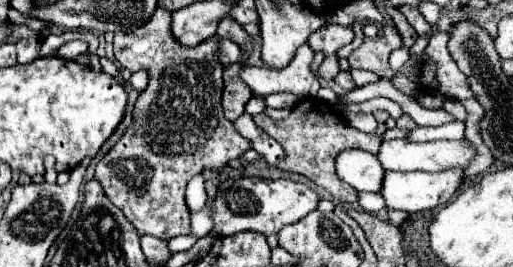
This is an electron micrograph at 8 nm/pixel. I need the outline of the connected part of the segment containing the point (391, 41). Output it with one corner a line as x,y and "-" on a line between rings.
389,25
383,29
385,29
385,37
383,39
365,37
365,43
349,55
349,63
351,63
351,67
367,69
383,79
391,79
397,73
389,67
389,55
391,55
391,51
403,47
403,39
397,33
397,29
393,29

